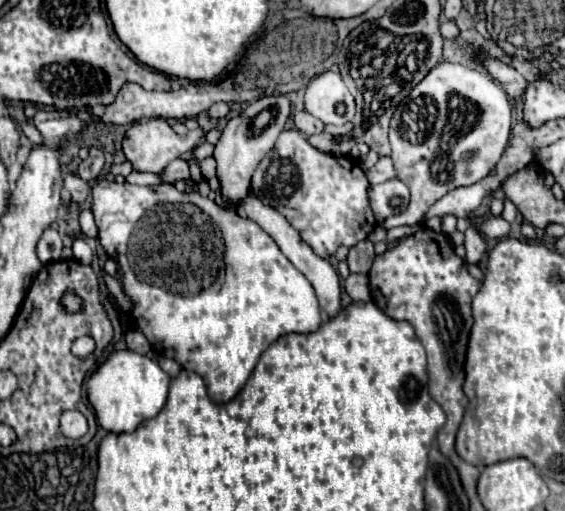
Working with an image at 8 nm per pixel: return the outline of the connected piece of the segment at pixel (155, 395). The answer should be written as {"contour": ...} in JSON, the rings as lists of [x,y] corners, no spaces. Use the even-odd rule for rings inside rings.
{"contour":[[[119,350],[119,352],[113,352],[95,370],[95,374],[89,378],[89,402],[95,408],[97,420],[105,430],[109,430],[109,432],[133,432],[141,424],[141,420],[153,418],[161,412],[161,408],[167,402],[169,386],[171,386],[171,376],[155,360],[141,356],[137,352],[131,352],[131,350]]]}

